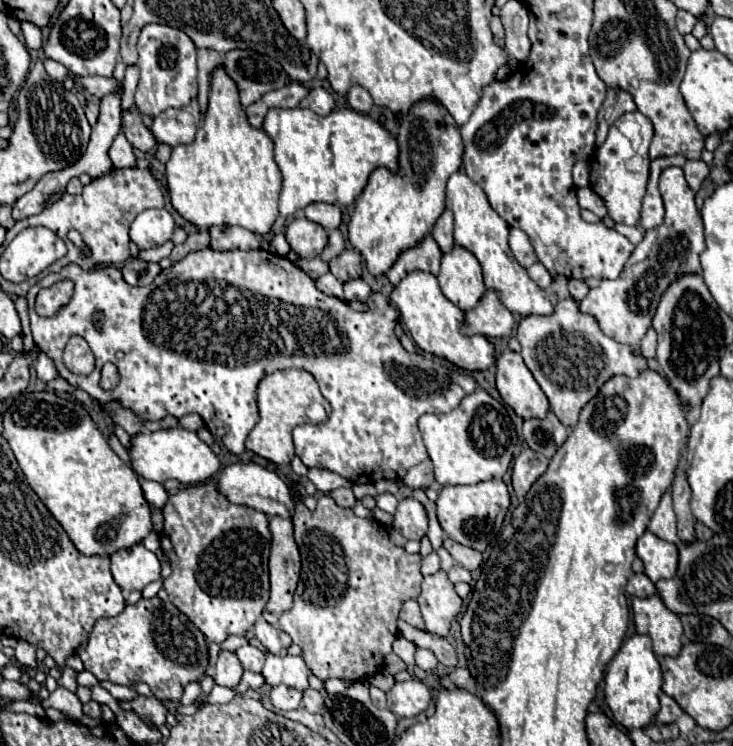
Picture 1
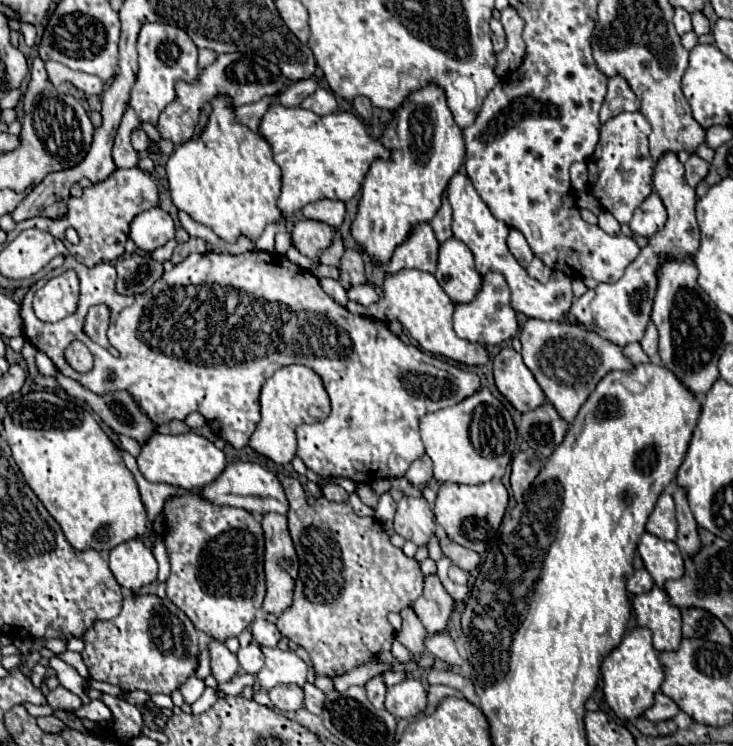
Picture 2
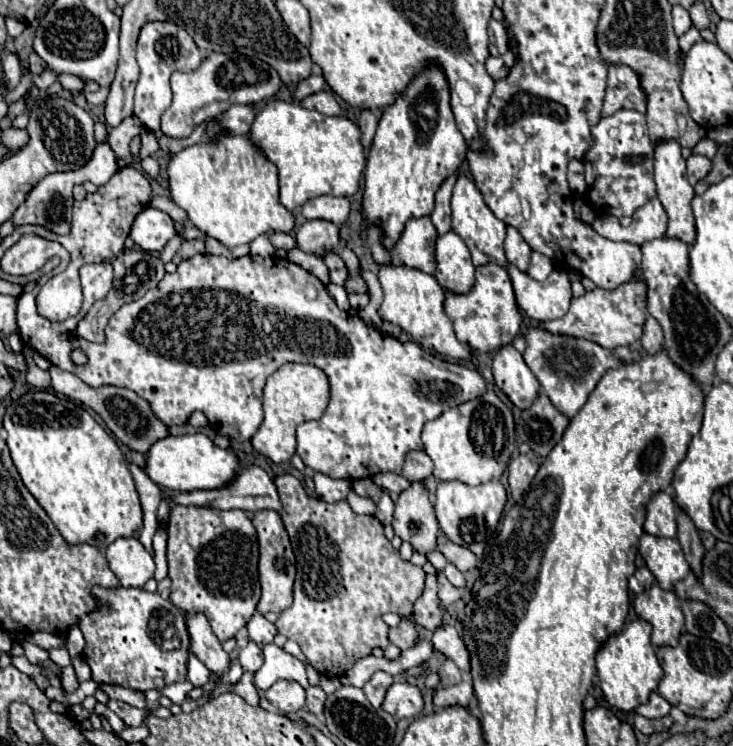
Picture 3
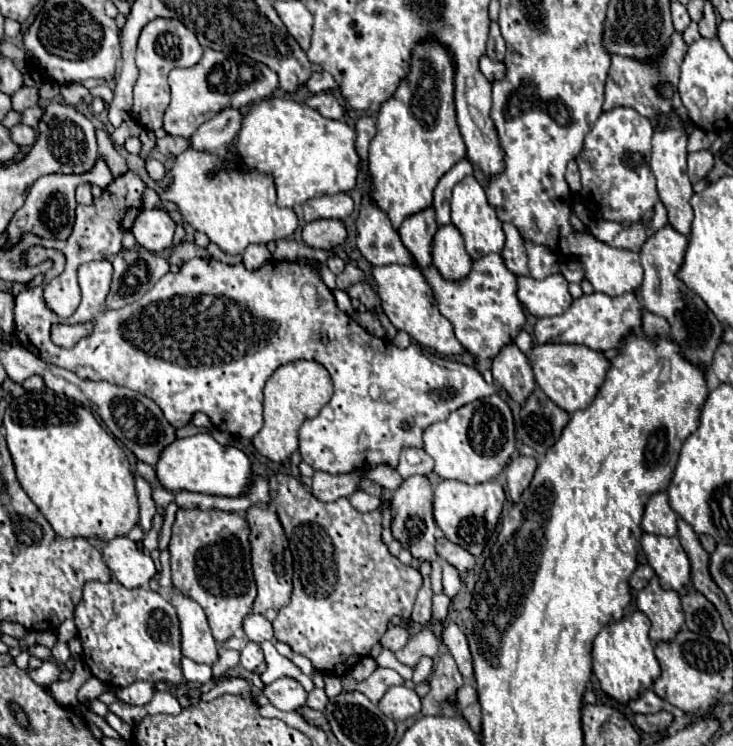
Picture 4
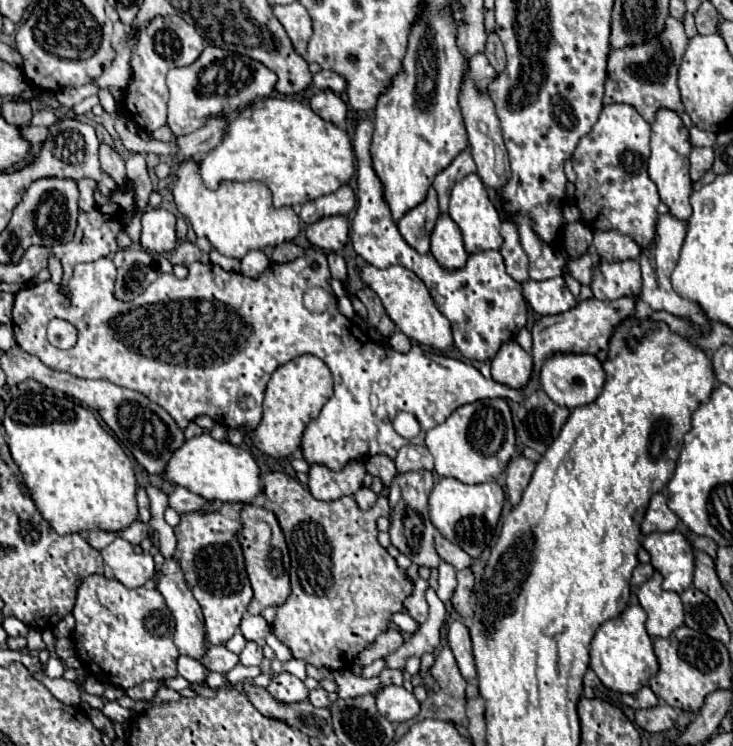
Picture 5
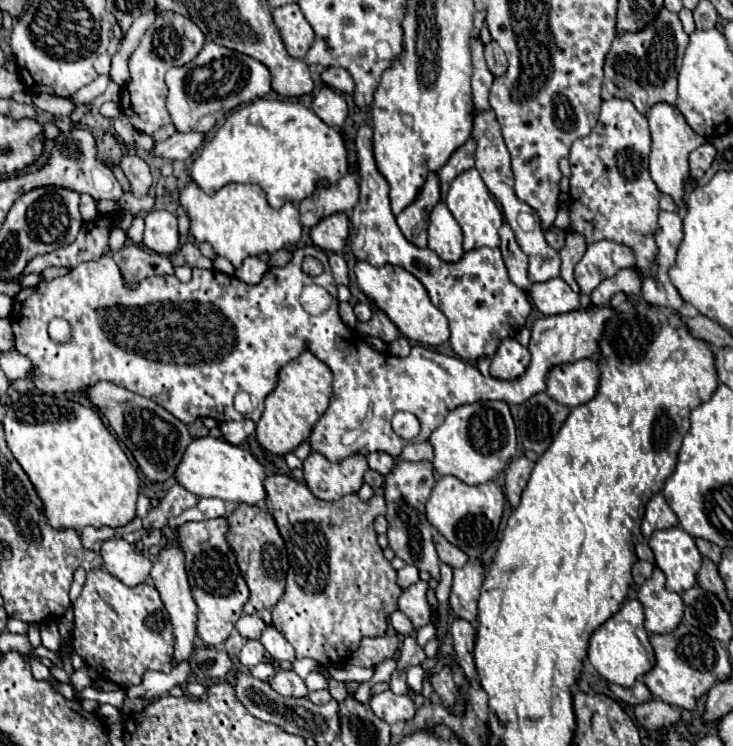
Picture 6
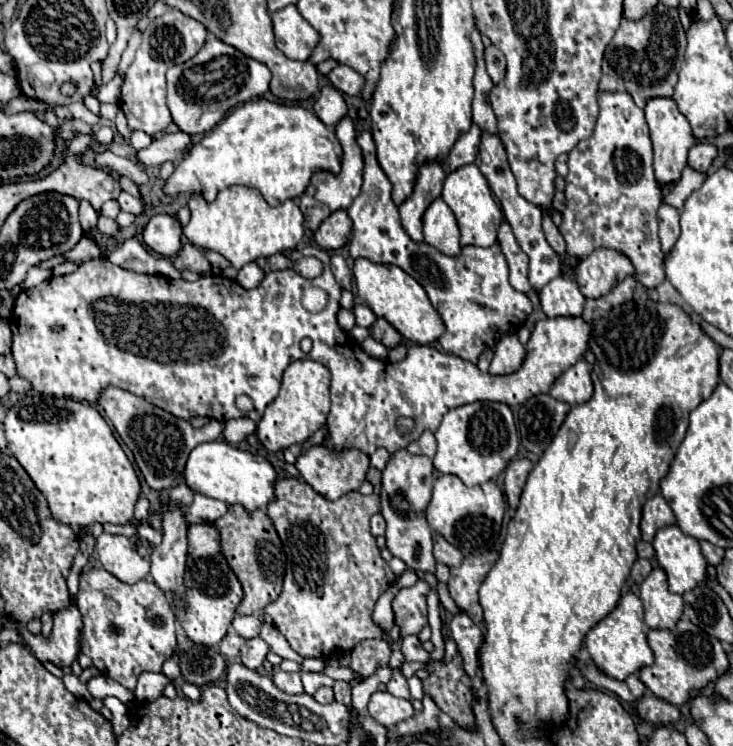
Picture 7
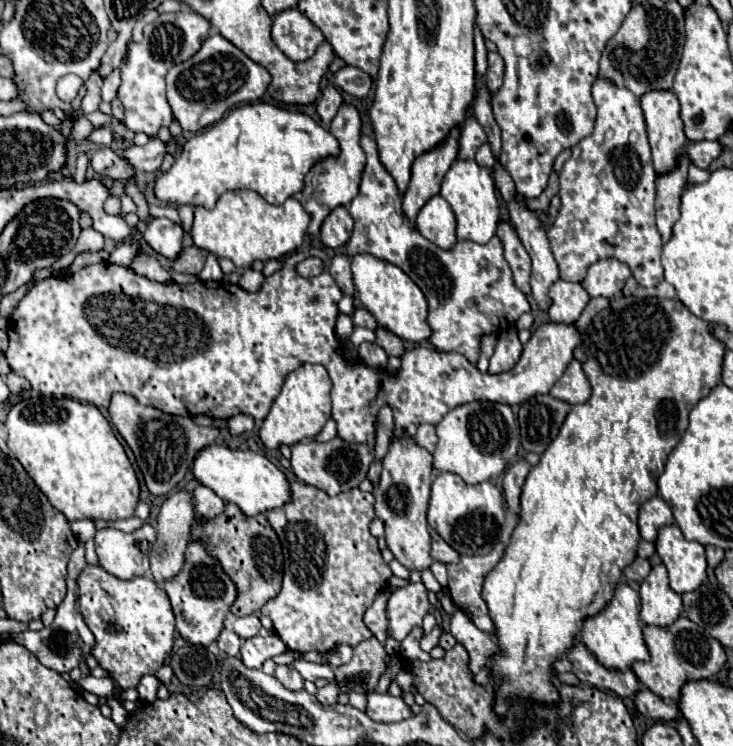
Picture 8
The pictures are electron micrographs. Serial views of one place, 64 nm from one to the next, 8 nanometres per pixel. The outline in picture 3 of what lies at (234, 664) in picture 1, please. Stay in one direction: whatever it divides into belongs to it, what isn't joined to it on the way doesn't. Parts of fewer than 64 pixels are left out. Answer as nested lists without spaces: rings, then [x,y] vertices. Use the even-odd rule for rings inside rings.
[[[202,614],[186,616],[186,620],[190,634],[190,652],[196,654],[208,666],[208,670],[220,678],[232,666],[230,654],[222,648],[222,642],[212,634],[210,624]]]

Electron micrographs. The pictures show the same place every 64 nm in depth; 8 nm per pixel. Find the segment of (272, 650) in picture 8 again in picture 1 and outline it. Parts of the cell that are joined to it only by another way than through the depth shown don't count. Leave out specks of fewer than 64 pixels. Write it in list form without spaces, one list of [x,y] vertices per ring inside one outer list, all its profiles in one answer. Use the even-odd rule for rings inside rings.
[[[244,644],[244,646],[240,646],[240,648],[236,650],[236,656],[238,656],[238,660],[242,662],[244,670],[262,672],[266,654],[264,654],[260,648],[256,648],[256,646],[252,646],[252,644]]]

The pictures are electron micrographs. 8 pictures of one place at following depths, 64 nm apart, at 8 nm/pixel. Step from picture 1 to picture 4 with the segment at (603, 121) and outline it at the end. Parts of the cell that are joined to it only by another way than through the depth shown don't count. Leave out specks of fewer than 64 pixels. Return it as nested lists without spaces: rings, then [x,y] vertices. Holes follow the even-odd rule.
[[[672,34],[672,40],[666,48],[666,56],[650,60],[650,62],[638,62],[638,60],[630,60],[630,58],[622,58],[622,56],[612,56],[612,66],[608,72],[608,80],[606,80],[606,102],[604,102],[604,112],[614,110],[618,106],[630,106],[634,110],[638,110],[642,116],[646,116],[648,120],[654,120],[654,114],[658,112],[670,112],[674,110],[676,114],[680,114],[686,120],[686,108],[682,106],[678,94],[672,100],[662,100],[658,98],[656,92],[656,84],[660,82],[678,82],[680,76],[680,62],[684,60],[688,46],[682,42],[682,34]]]

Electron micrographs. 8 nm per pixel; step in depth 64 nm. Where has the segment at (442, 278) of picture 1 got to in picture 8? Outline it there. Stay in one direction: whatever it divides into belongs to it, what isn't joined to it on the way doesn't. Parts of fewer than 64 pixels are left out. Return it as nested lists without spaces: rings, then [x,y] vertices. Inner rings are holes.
[[[440,194],[424,204],[416,218],[416,226],[426,240],[442,250],[452,250],[456,244],[456,218],[450,204]]]

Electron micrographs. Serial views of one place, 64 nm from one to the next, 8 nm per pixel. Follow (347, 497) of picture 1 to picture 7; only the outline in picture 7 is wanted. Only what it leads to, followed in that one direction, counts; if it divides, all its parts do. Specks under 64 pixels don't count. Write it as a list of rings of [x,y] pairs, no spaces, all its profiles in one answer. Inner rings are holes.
[[[312,446],[304,456],[298,456],[296,468],[300,470],[302,478],[324,498],[336,500],[352,490],[358,490],[360,484],[366,478],[366,472],[370,468],[370,460],[364,452],[360,450],[346,450],[346,452],[332,452],[324,446]]]

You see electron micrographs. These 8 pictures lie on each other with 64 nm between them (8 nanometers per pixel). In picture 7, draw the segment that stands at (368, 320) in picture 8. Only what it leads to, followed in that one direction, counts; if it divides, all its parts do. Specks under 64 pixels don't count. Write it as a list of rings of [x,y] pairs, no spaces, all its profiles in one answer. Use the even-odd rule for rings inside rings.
[[[356,304],[354,306],[354,316],[356,316],[356,324],[364,326],[364,328],[368,328],[376,320],[376,314],[366,304]]]

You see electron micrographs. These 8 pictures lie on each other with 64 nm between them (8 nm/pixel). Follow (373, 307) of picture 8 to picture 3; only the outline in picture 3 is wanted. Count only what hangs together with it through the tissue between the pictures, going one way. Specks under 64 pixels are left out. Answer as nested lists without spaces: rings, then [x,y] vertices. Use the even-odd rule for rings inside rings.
[[[384,266],[378,272],[378,280],[384,290],[384,300],[378,308],[382,320],[400,326],[422,348],[436,350],[438,354],[452,360],[470,360],[472,348],[456,338],[452,330],[452,320],[444,312],[446,294],[432,274],[424,274],[416,268],[406,268],[406,266]]]

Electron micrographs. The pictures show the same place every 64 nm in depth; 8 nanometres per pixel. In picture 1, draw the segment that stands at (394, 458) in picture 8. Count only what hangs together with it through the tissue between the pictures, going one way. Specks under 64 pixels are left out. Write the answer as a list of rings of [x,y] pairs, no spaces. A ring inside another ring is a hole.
[[[404,498],[394,514],[394,528],[408,540],[420,540],[428,532],[424,506],[414,498]]]

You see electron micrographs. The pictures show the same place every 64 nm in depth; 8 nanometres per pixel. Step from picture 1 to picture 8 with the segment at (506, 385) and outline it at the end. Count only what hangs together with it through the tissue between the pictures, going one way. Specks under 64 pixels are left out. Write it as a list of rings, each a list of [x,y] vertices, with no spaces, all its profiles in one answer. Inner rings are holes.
[[[508,328],[498,338],[494,356],[490,358],[488,372],[500,374],[500,372],[512,370],[512,366],[516,366],[516,362],[520,360],[520,354],[522,354],[522,344],[518,340],[518,332],[516,332],[516,328]]]

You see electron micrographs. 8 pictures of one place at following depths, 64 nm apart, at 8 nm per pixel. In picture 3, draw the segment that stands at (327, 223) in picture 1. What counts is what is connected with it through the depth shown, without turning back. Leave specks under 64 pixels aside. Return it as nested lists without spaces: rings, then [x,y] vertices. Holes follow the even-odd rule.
[[[318,196],[314,200],[308,200],[302,206],[302,214],[306,220],[328,220],[336,226],[342,226],[344,220],[350,214],[350,202],[348,198],[336,198],[336,196]]]

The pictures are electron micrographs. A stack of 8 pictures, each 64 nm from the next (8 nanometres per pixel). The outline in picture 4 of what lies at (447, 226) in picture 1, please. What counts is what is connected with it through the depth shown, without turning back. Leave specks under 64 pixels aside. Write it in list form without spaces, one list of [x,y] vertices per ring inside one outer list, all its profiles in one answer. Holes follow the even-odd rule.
[[[466,158],[462,162],[458,162],[452,170],[448,170],[436,190],[434,190],[434,212],[436,212],[436,224],[438,226],[448,226],[450,224],[450,198],[452,198],[452,188],[456,182],[460,182],[464,176],[472,174],[472,162]]]

